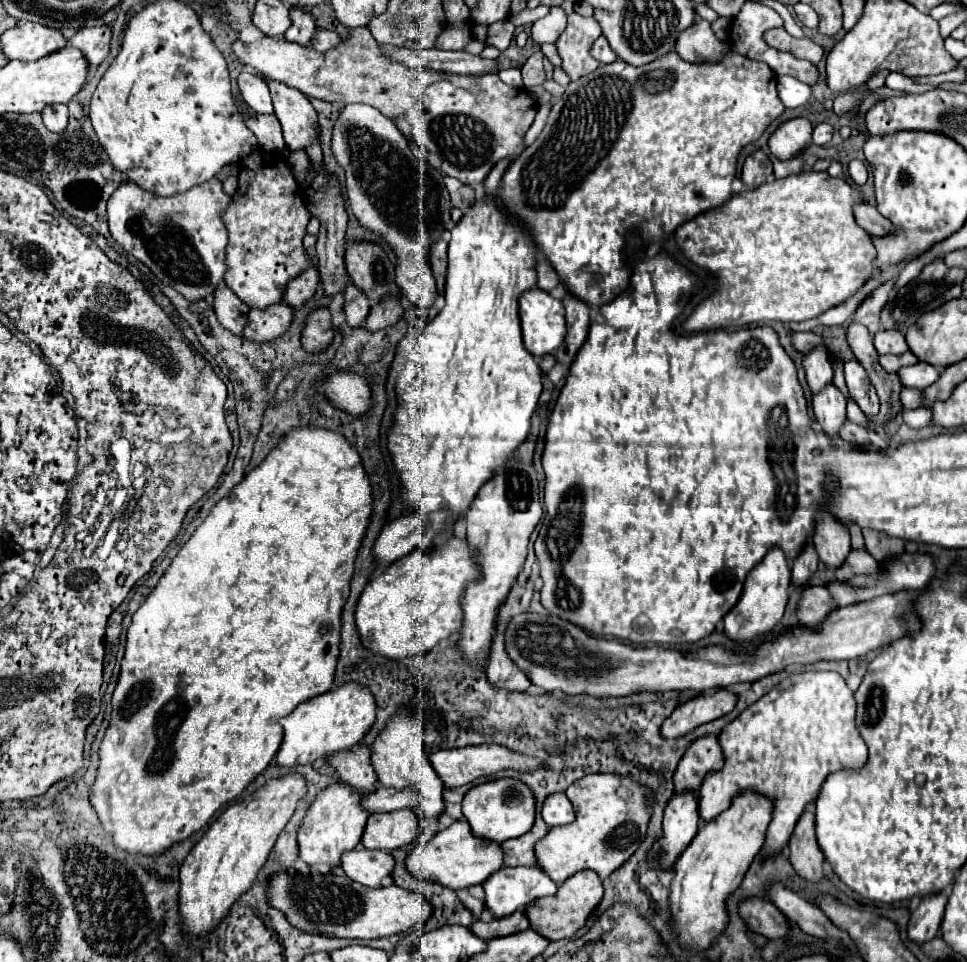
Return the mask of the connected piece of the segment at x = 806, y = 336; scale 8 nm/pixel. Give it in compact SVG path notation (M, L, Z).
M793 333L793 345L801 353L811 353L817 345L825 345L825 341L817 333Z

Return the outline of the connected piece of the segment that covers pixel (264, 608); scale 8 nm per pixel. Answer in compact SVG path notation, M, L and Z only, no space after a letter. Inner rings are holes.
M297 427L285 433L285 437L281 437L281 445L277 445L277 449L273 449L273 453L269 453L257 469L251 469L245 479L211 509L207 519L173 557L161 581L137 609L127 629L125 657L111 701L111 723L99 749L99 773L91 789L91 803L103 823L103 829L113 835L113 843L117 847L129 853L157 855L205 827L217 809L237 799L243 789L271 763L283 739L279 719L293 713L299 703L331 689L341 645L341 609L345 605L345 593L349 597L357 549L361 547L361 537L365 537L365 529L369 527L371 511L373 491L357 449L335 431L321 427Z

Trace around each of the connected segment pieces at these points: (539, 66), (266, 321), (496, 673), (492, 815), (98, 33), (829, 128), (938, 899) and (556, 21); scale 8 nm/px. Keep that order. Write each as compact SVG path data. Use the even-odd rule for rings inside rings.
M541 49L535 51L535 53L527 59L527 63L523 65L521 73L523 73L523 85L525 85L527 89L531 89L531 87L535 87L535 85L541 85L541 83L545 81L543 51L541 51Z
M285 301L269 309L249 309L243 335L253 341L271 341L289 329L291 319L293 307L285 305Z
M509 591L509 595L505 597L505 605L501 605L501 613L497 615L497 633L493 637L493 649L489 653L489 665L485 667L485 671L489 681L497 687L527 691L531 687L531 681L525 677L525 673L521 673L521 669L517 669L517 665L513 665L513 659L505 653L505 629L511 617L511 605L515 601L517 599Z
M497 779L483 785L475 785L463 797L463 815L471 825L471 831L479 839L491 839L493 843L503 843L525 835L535 821L535 799L533 793L515 779Z
M105 23L85 25L69 39L73 47L85 53L89 61L89 75L93 75L99 63L109 55L109 39L111 39L111 29Z
M819 123L815 129L813 129L813 143L815 145L827 145L833 137L833 125L829 123Z
M947 891L933 893L933 897L921 899L921 903L913 911L909 927L907 927L909 939L913 939L915 943L925 943L939 933L941 917L943 917L943 909L945 909L947 899L949 899Z
M549 7L549 13L543 19L537 19L531 27L531 39L539 45L553 43L563 33L567 25L567 15L561 7Z

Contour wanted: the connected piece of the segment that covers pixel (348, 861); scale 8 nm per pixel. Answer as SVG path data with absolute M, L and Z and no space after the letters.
M361 847L341 855L341 869L345 875L367 887L381 887L381 879L391 873L393 865L393 857L385 851L369 851Z

